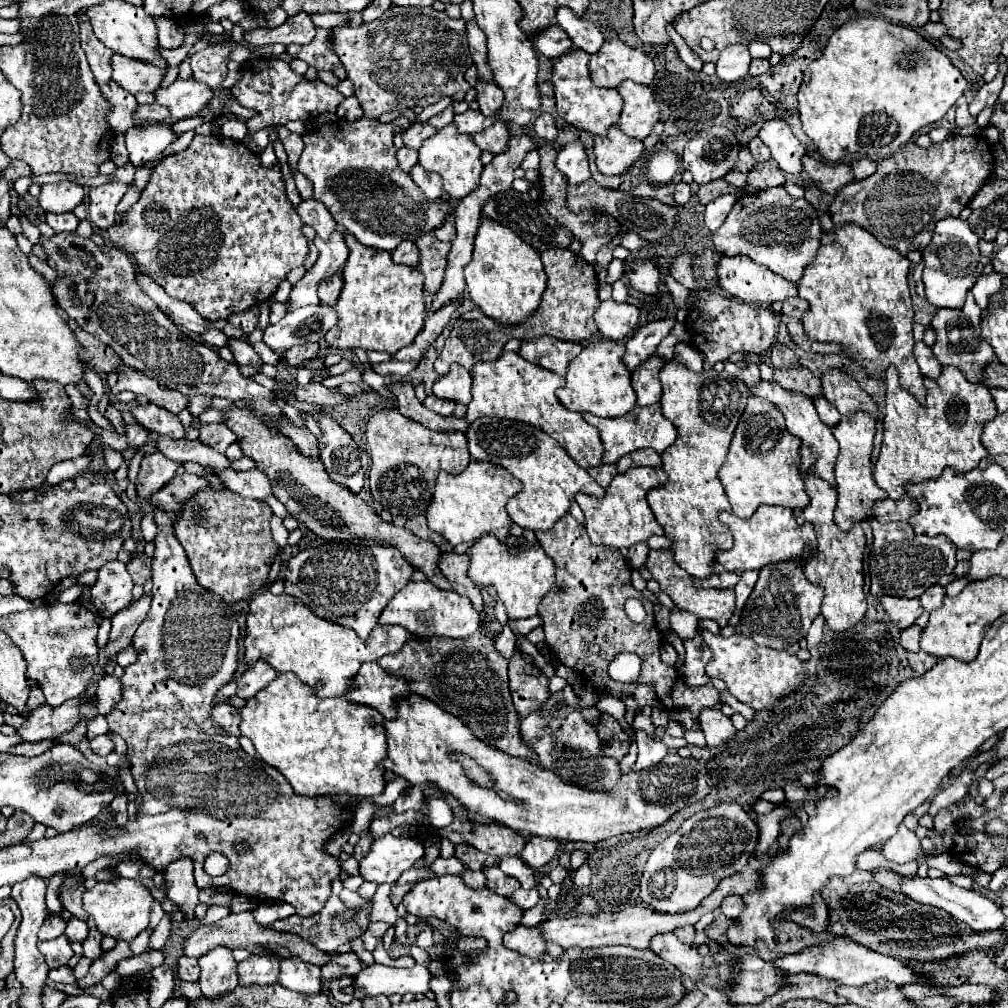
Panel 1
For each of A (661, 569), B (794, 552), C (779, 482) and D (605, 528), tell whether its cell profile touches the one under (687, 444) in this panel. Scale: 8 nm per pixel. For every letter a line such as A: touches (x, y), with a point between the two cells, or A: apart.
A: touches (678, 564)
B: touches (729, 530)
C: touches (727, 453)
D: touches (648, 502)

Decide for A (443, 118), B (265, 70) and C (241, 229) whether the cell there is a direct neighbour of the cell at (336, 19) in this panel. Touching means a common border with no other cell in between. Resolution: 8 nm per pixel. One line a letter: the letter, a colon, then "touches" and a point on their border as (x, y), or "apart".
A: apart
B: apart
C: apart

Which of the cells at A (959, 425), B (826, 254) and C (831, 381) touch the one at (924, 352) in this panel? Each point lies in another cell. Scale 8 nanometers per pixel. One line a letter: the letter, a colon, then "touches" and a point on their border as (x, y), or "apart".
A: touches (936, 378)
B: touches (916, 361)
C: apart

